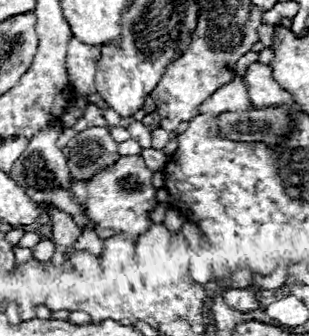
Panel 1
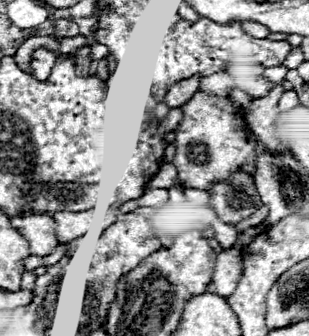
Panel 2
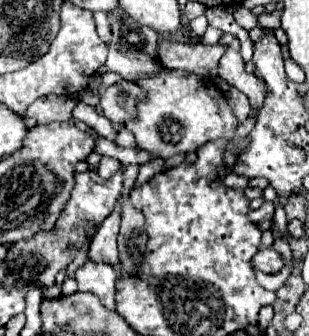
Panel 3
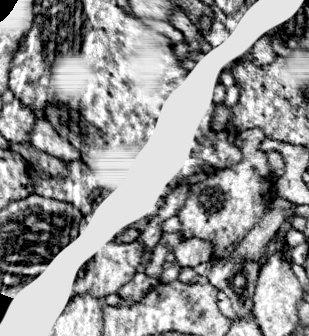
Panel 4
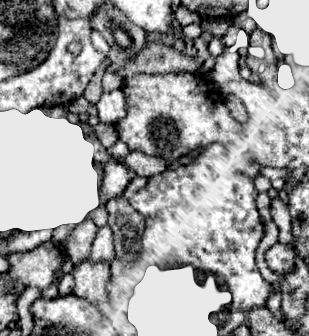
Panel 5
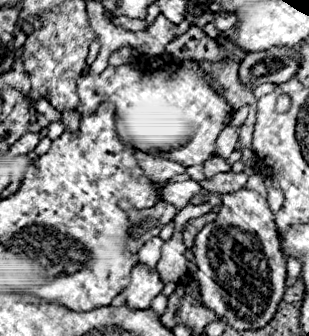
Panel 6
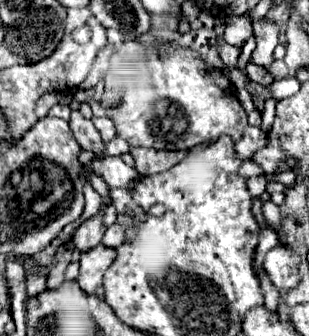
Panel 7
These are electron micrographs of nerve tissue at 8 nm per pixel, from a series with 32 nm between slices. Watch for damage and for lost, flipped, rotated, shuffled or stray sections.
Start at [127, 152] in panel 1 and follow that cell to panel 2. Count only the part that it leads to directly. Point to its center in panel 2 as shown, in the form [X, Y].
[196, 196]

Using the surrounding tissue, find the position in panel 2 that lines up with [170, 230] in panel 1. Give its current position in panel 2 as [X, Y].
[164, 105]

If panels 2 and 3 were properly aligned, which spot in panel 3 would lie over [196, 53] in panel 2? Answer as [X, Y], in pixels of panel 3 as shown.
[270, 125]

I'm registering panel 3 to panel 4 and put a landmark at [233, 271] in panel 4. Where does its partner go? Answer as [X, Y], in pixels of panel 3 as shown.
[133, 50]

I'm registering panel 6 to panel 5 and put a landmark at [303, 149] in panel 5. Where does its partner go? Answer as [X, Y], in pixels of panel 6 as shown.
[45, 74]

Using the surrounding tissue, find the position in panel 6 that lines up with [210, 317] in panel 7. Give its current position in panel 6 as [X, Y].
[25, 252]

